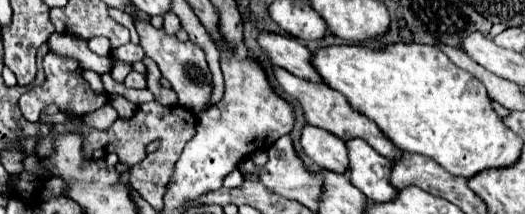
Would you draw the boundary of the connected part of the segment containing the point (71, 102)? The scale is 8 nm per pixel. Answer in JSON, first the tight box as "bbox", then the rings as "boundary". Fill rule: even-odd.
{"bbox":[18,51,108,121],"boundary":[[[52,51],[44,57],[44,73],[46,73],[46,81],[34,89],[30,89],[28,93],[24,93],[18,101],[20,105],[20,111],[22,115],[28,119],[28,121],[38,121],[40,117],[40,111],[46,107],[46,105],[52,105],[56,103],[56,107],[64,113],[70,113],[70,115],[84,115],[84,113],[90,113],[90,111],[96,111],[100,109],[104,103],[108,103],[108,95],[98,95],[94,91],[88,91],[88,85],[86,81],[82,79],[82,71],[80,67],[70,61],[70,59],[64,59],[64,57],[58,57],[54,55]]]}

